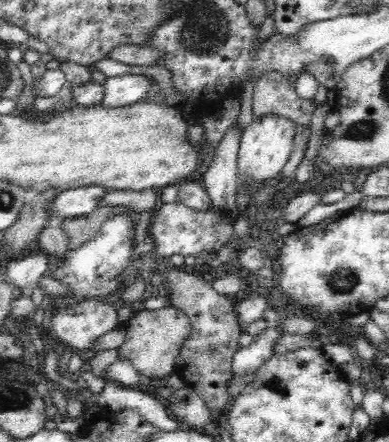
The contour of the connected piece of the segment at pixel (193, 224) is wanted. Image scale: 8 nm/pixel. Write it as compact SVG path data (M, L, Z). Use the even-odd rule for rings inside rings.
M178 201L162 204L152 223L151 232L155 240L154 252L158 257L171 257L171 255L198 255L201 251L216 253L216 251L229 239L233 223L228 219L218 221L216 215L210 210L197 211L181 204Z

